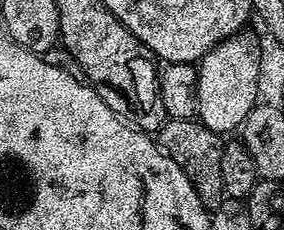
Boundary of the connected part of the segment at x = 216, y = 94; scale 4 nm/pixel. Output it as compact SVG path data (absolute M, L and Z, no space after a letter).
M241 30L221 40L198 61L198 110L200 123L210 130L235 133L257 103L259 42L252 30Z

